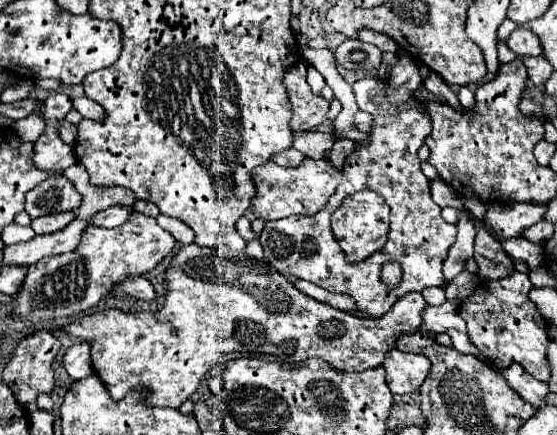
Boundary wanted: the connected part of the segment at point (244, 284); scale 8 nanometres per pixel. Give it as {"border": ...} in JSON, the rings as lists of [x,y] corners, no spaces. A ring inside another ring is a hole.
{"border":[[[188,244],[178,250],[166,270],[164,286],[168,294],[164,308],[158,312],[122,312],[118,308],[108,308],[62,326],[62,332],[66,332],[70,338],[92,342],[92,366],[114,398],[122,398],[132,390],[146,388],[146,402],[150,406],[178,408],[196,392],[200,380],[218,364],[220,356],[228,352],[272,354],[284,362],[302,362],[318,356],[342,372],[376,368],[384,362],[384,354],[394,348],[396,336],[404,332],[418,332],[422,324],[422,310],[426,308],[420,292],[408,292],[382,318],[356,318],[302,294],[292,282],[278,274],[278,270],[248,256],[246,252],[230,254],[200,248],[198,244]]]}

